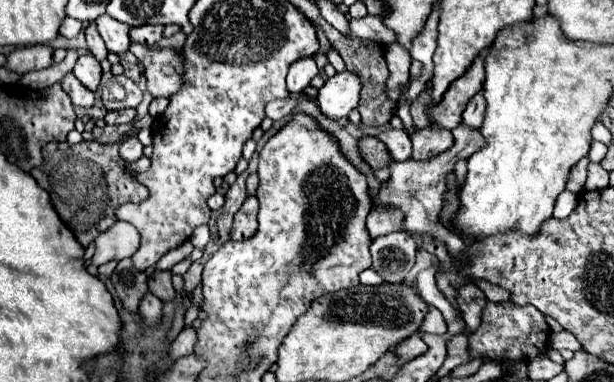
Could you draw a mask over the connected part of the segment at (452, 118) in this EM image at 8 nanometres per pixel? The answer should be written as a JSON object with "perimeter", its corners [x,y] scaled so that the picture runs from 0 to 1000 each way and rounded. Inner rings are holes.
{"perimeter":[[[775,149],[769,175],[733,223],[733,233],[723,243],[720,264],[713,275],[697,275],[694,301],[697,317],[713,317],[723,338],[739,338],[752,322],[752,296],[759,285],[762,259],[785,233],[788,212],[788,154]]]}

